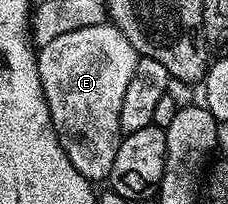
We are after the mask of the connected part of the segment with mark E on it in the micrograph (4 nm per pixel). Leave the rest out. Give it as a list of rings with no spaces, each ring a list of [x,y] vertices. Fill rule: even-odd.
[[[108,21],[91,25],[91,29],[75,29],[75,33],[63,33],[63,37],[47,41],[47,45],[37,51],[39,81],[43,85],[53,128],[71,165],[75,165],[75,169],[79,169],[85,179],[108,180],[111,165],[115,165],[115,153],[123,138],[119,125],[119,109],[123,109],[123,93],[127,93],[127,84],[131,81],[131,73],[135,73],[138,58],[131,41],[127,41],[119,28]]]

